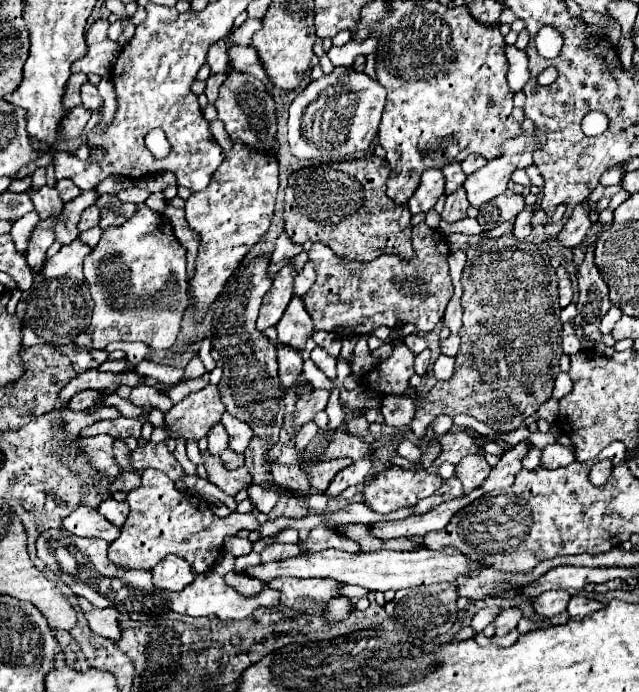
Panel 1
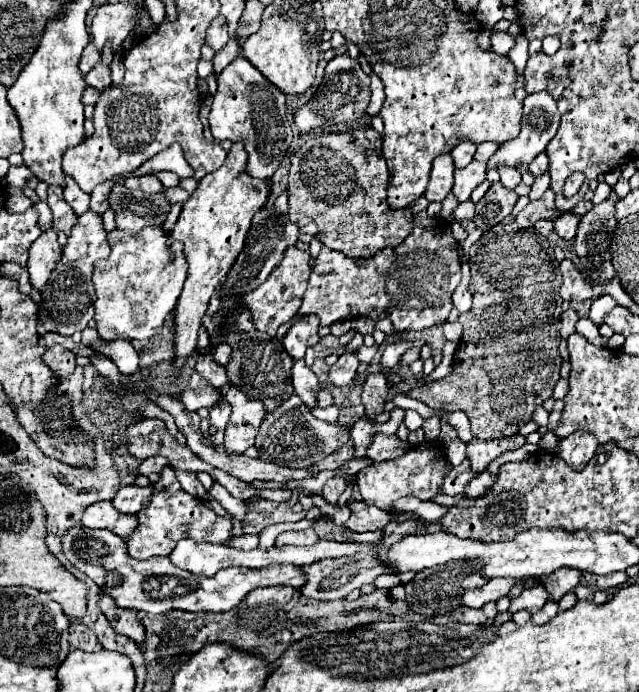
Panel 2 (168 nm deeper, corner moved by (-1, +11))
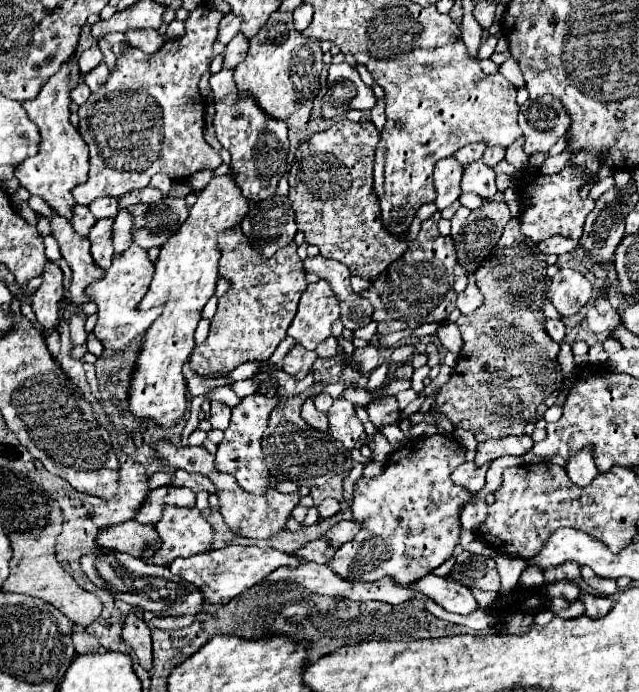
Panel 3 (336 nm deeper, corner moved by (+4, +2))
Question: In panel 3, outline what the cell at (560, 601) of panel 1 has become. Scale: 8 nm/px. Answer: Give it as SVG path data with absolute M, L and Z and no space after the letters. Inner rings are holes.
M564 563L564 565L556 567L556 569L548 569L548 571L544 573L544 577L546 577L546 585L554 583L556 579L568 579L568 581L572 581L572 583L576 583L576 585L582 583L580 567L578 567L576 563Z

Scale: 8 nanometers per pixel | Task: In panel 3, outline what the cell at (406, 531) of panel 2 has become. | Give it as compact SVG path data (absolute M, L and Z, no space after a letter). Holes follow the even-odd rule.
M436 433L416 445L394 451L382 475L374 479L360 477L356 481L354 501L350 509L354 519L364 521L364 527L350 543L338 547L332 561L328 561L328 567L338 577L344 577L348 581L380 581L384 577L392 577L392 581L396 581L398 585L410 585L412 581L418 581L420 577L442 565L446 559L450 559L454 547L458 545L460 533L458 509L472 497L464 487L458 487L450 481L450 473L466 461L464 453L466 449L452 441L452 437Z

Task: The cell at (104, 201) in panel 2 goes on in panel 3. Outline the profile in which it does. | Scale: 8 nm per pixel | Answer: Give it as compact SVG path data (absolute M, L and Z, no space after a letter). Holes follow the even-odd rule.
M98 197L94 199L88 209L92 211L92 215L96 219L104 219L104 217L114 217L118 213L118 199L114 197Z

